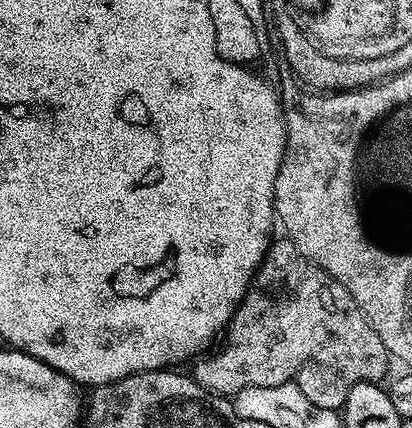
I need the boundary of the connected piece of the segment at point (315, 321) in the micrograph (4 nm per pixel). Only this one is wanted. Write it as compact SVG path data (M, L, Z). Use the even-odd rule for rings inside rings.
M276 238L269 243L264 261L252 277L244 300L236 307L223 340L224 349L213 356L200 358L205 360L197 359L191 365L193 368L190 369L190 375L203 386L205 392L225 398L234 398L250 386L294 383L314 406L340 410L354 386L383 381L383 376L388 372L388 364L390 365L390 357L386 346L382 346L382 338L378 338L374 326L370 326L366 314L362 314L358 302L354 302L346 286L338 283L313 260L307 260L298 246L294 246L294 242L287 238Z

